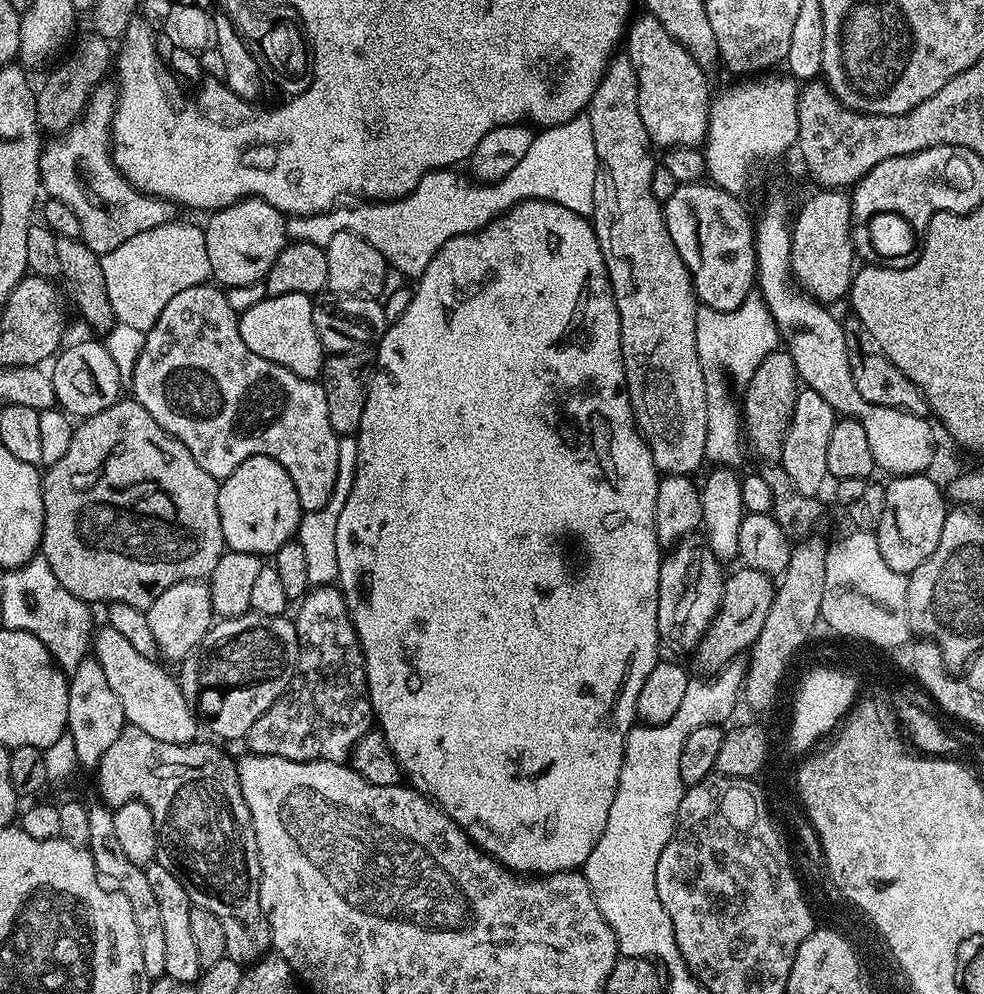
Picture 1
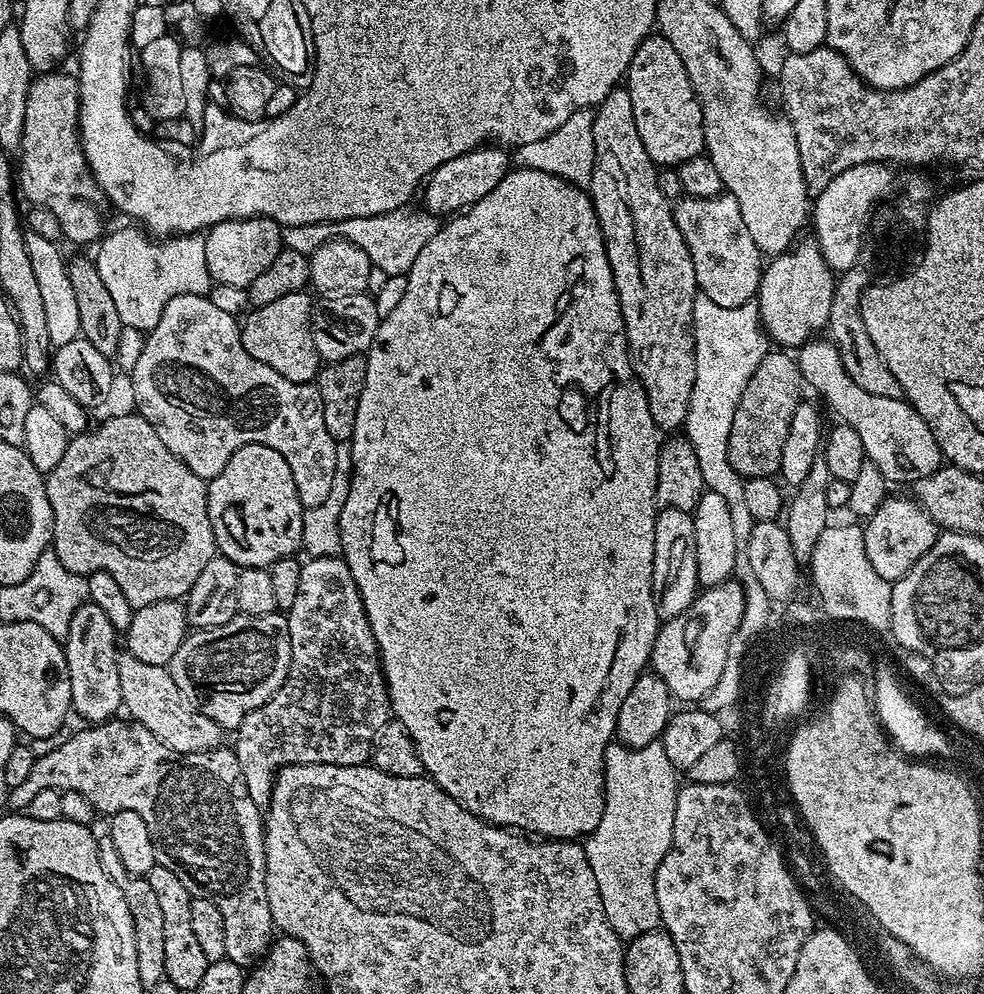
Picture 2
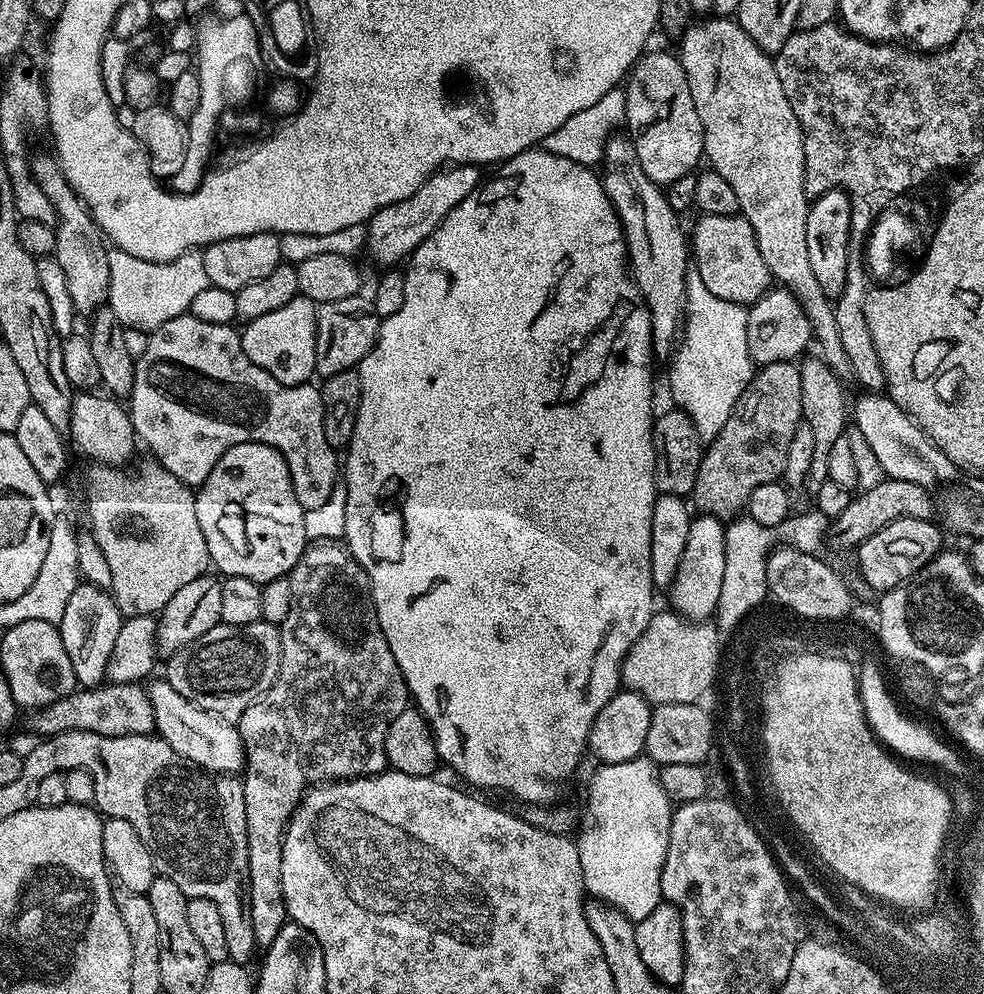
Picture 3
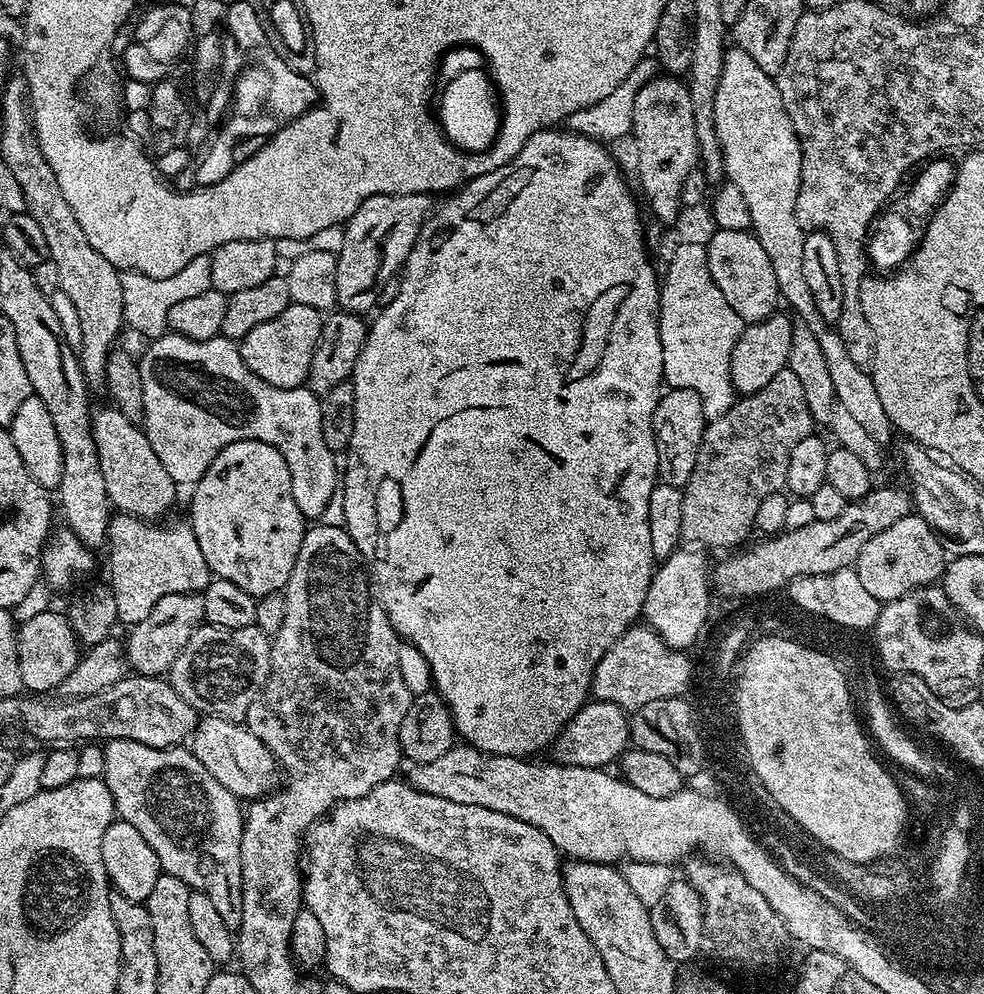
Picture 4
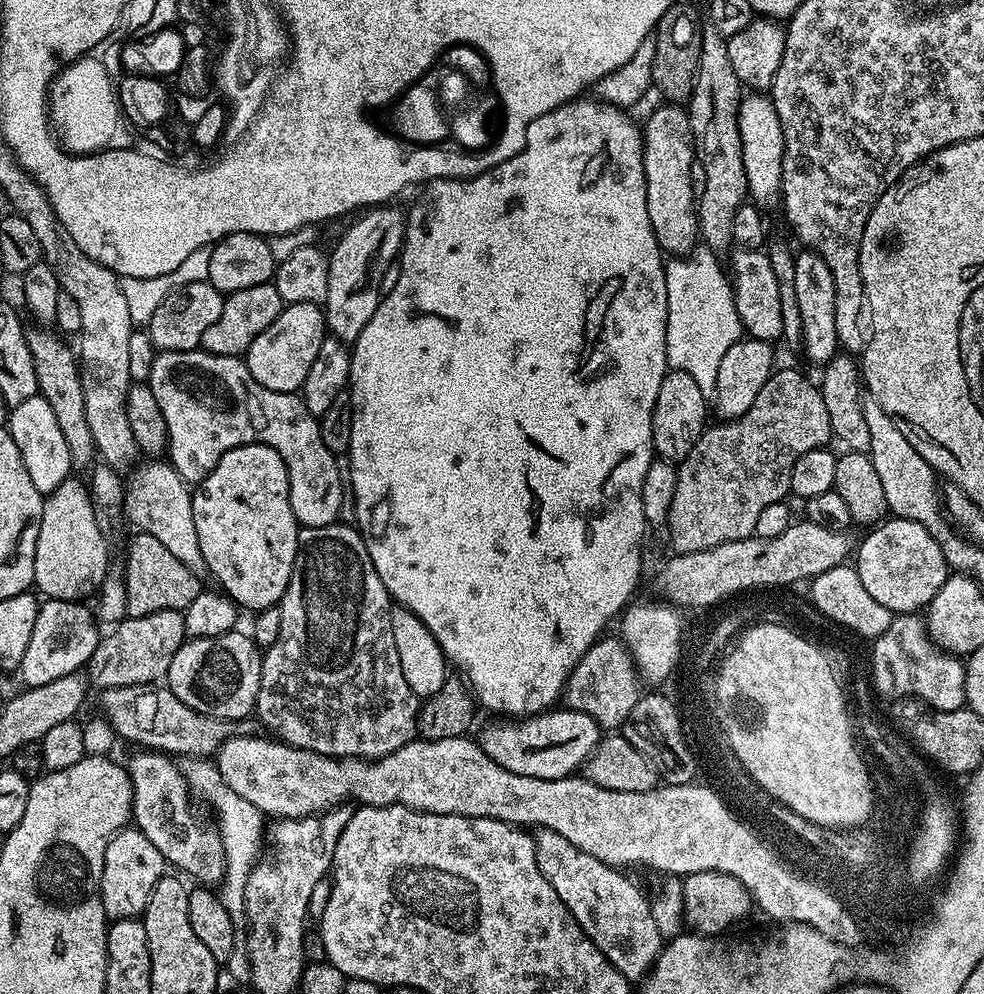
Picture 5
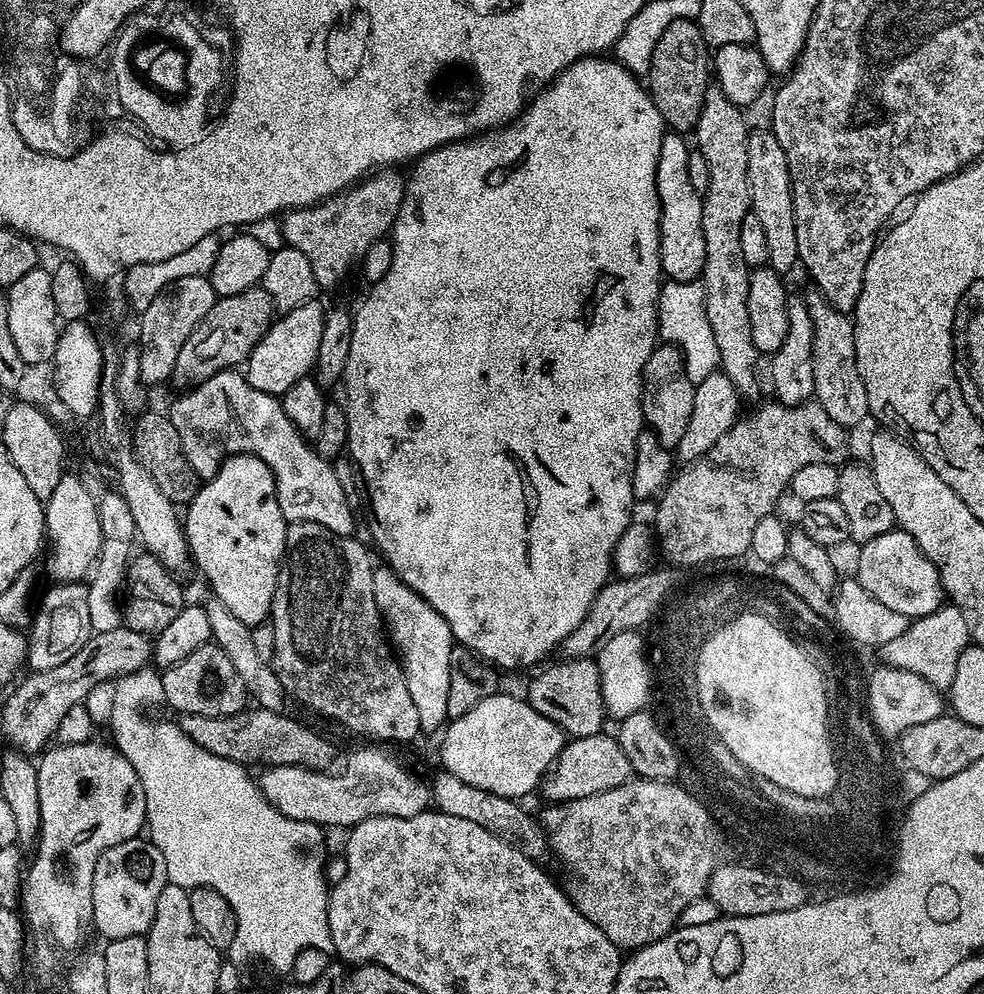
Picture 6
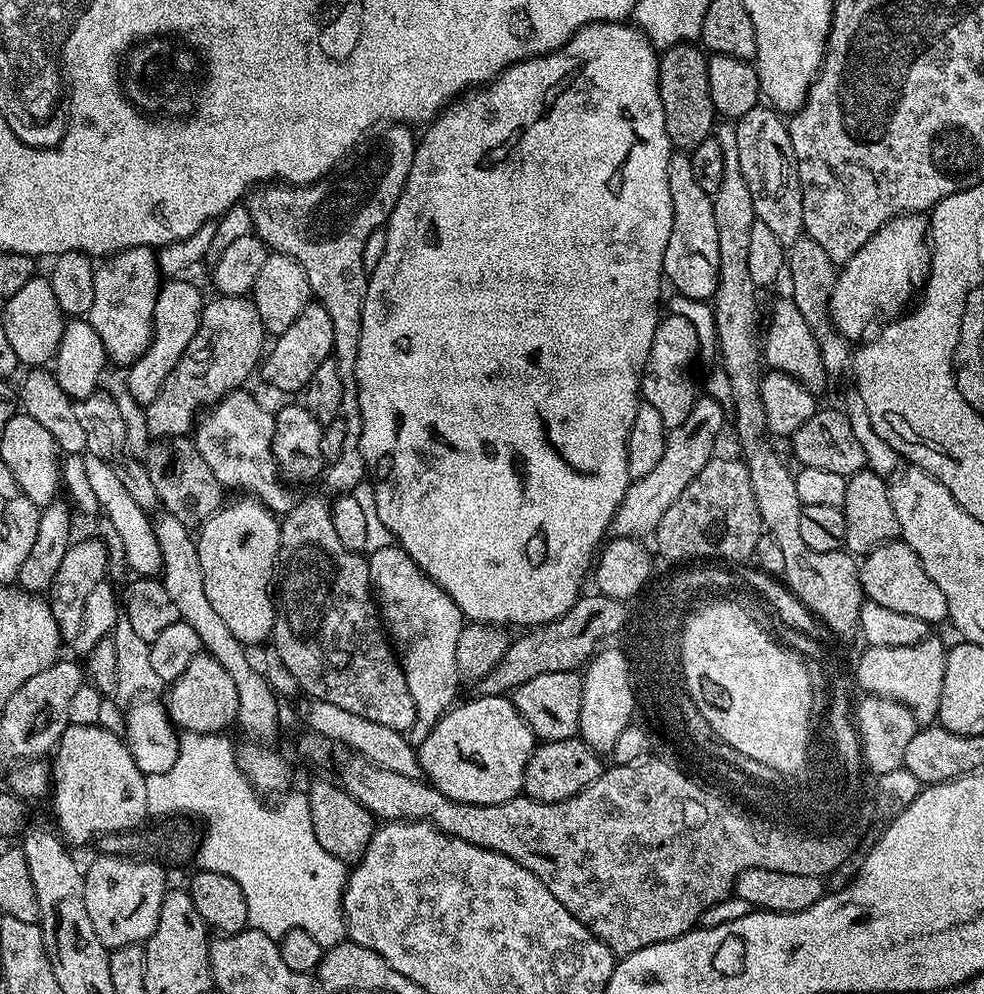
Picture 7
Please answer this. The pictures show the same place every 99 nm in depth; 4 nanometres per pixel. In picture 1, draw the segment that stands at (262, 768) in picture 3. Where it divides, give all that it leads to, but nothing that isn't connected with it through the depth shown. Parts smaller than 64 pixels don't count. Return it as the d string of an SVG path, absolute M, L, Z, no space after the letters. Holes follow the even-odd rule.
M316 586L309 591L294 615L296 637L300 643L296 672L288 689L250 726L246 737L247 751L258 756L281 756L291 760L349 759L355 743L367 734L374 724L372 704L368 701L368 679L364 673L364 652L356 639L356 631L344 601L344 594L336 586Z

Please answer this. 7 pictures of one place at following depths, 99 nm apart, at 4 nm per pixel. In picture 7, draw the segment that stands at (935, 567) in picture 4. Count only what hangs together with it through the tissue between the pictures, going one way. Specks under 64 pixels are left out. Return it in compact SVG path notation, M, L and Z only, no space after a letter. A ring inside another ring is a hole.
M903 539L891 540L889 544L878 546L870 555L863 557L860 564L860 584L864 588L867 599L878 602L878 606L886 606L886 610L898 610L898 614L910 614L914 618L922 618L930 626L945 623L948 620L946 594L938 590L926 574L918 554Z

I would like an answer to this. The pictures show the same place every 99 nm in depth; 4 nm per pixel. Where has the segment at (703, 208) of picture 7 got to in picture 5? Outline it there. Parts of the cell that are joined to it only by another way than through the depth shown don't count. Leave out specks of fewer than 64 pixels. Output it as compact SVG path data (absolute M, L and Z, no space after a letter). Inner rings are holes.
M664 102L661 105L642 124L646 214L650 214L654 238L660 244L661 253L675 258L685 256L698 244L698 197L694 190L690 190L690 166L696 159L696 150L692 147L692 131L687 111L676 102Z

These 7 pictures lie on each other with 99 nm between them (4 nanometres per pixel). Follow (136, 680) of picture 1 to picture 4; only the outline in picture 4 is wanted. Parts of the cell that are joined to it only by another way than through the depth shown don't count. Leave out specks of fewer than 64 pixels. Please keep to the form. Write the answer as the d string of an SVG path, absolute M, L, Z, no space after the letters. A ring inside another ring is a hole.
M204 716L196 725L190 737L190 751L196 755L198 762L244 802L259 800L277 787L276 779L281 779L282 769L276 763L276 755L243 723L235 720L223 720L221 716Z

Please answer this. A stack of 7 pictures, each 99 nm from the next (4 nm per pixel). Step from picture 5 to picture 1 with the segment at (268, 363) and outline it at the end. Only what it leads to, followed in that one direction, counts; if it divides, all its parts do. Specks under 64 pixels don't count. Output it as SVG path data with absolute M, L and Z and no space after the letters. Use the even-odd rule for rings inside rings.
M306 294L265 295L264 300L258 302L258 306L250 306L250 310L239 313L242 342L246 342L246 346L250 346L250 350L254 350L254 354L258 354L258 358L266 358L266 362L274 362L278 366L298 374L298 378L316 380L320 371L324 369L326 353L318 338L318 330L314 330L312 302L313 297Z

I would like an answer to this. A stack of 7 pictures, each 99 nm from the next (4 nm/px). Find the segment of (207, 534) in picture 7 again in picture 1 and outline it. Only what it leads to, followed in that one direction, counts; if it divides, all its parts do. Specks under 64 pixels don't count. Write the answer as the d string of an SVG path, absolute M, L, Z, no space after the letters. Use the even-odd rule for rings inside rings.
M251 456L240 463L230 475L223 477L218 494L218 518L222 522L225 545L233 552L250 552L261 558L271 557L287 540L296 535L302 509L298 502L298 490L290 482L290 474L274 458Z

